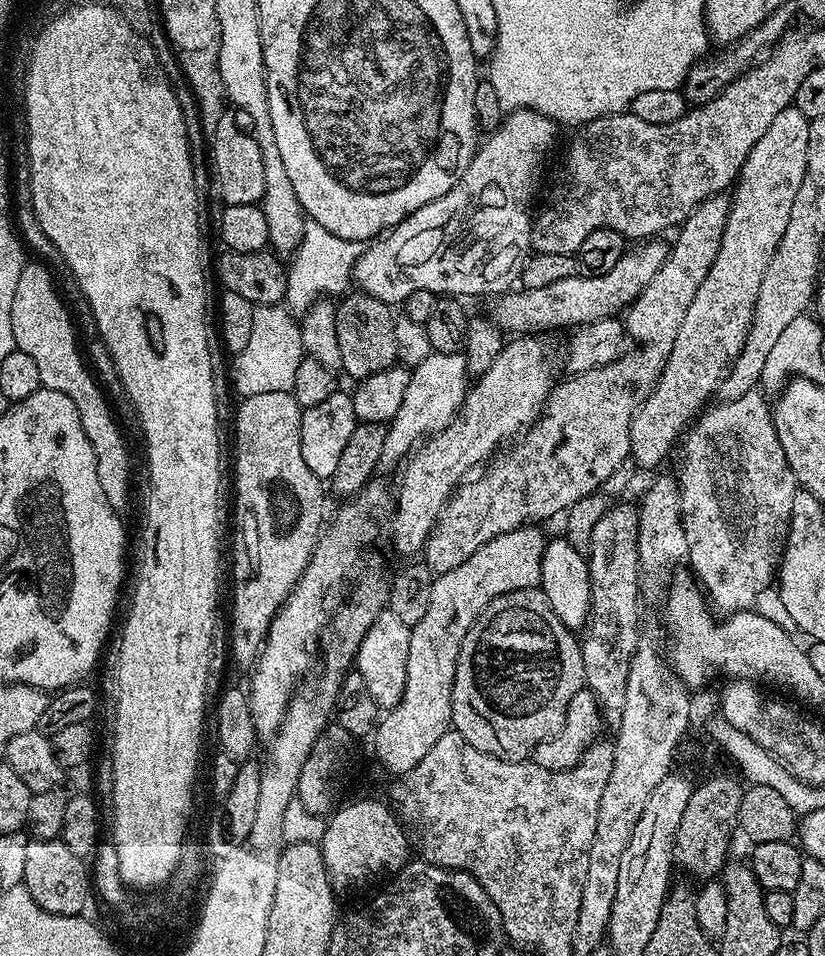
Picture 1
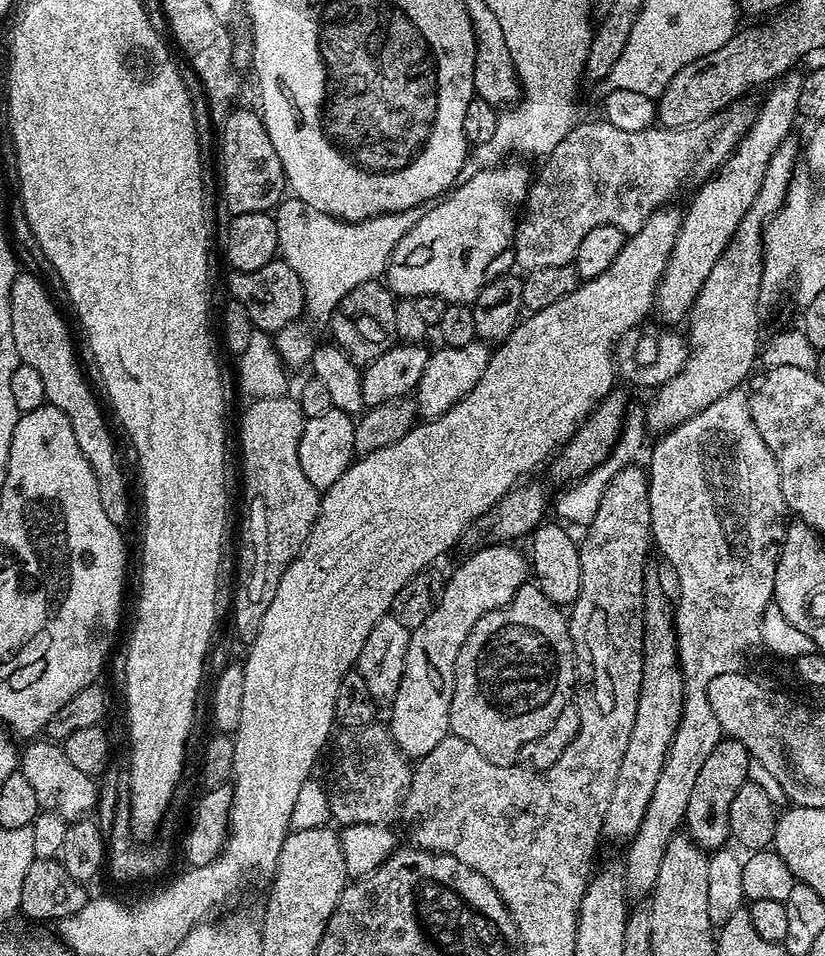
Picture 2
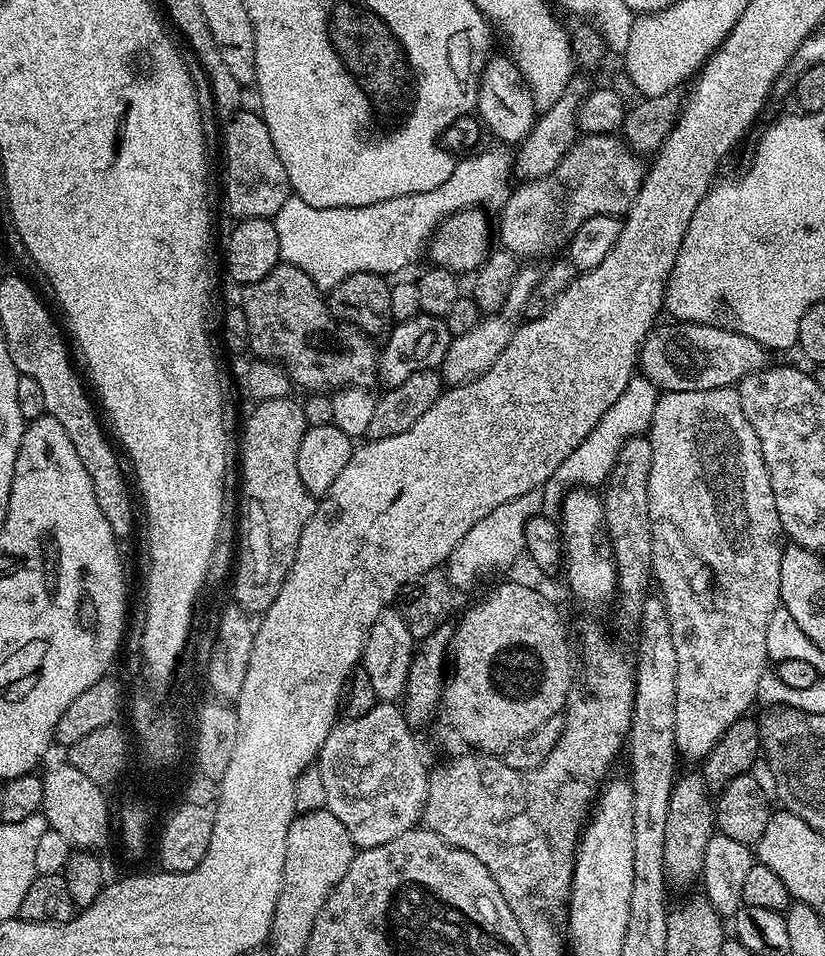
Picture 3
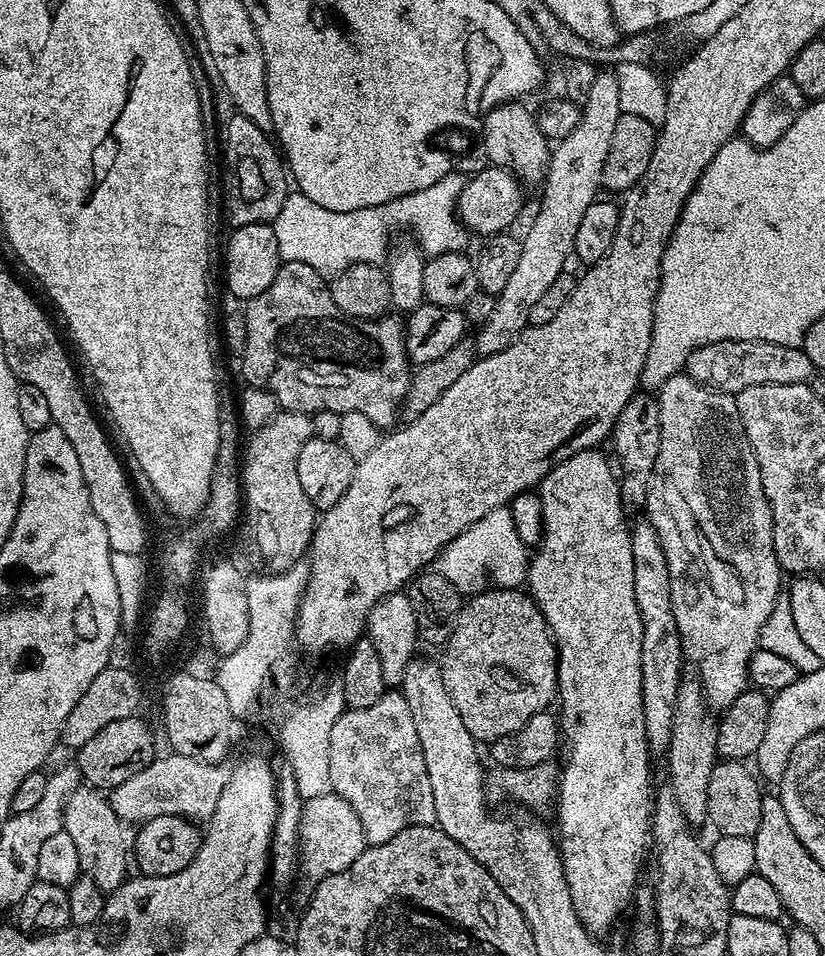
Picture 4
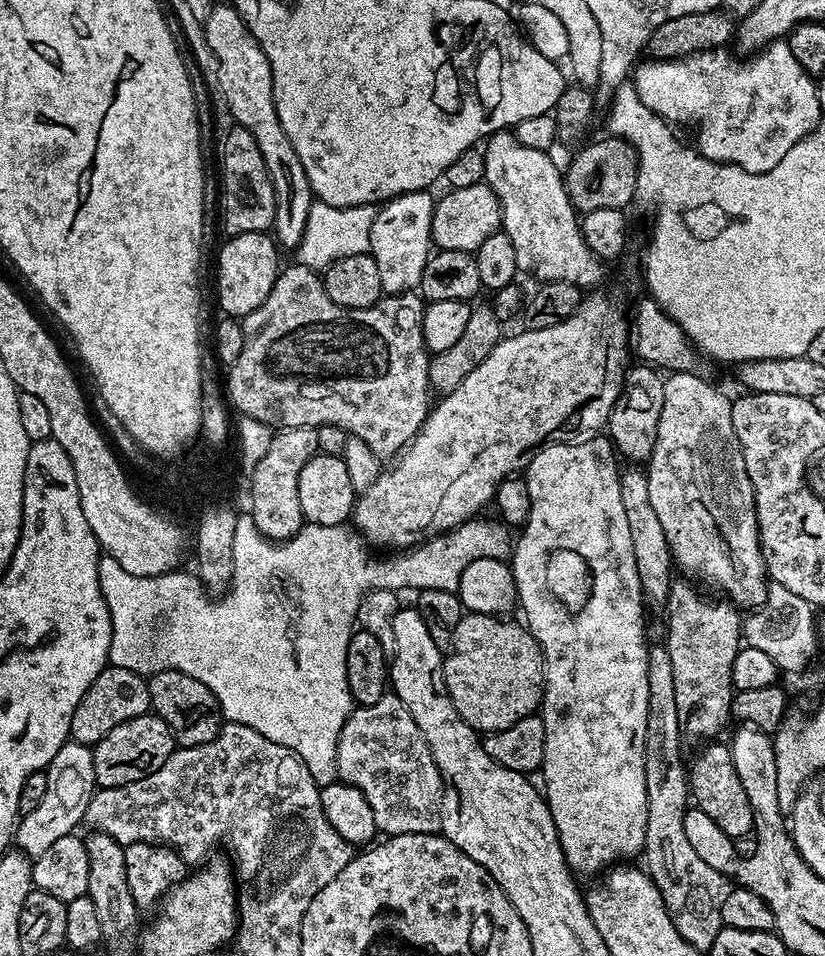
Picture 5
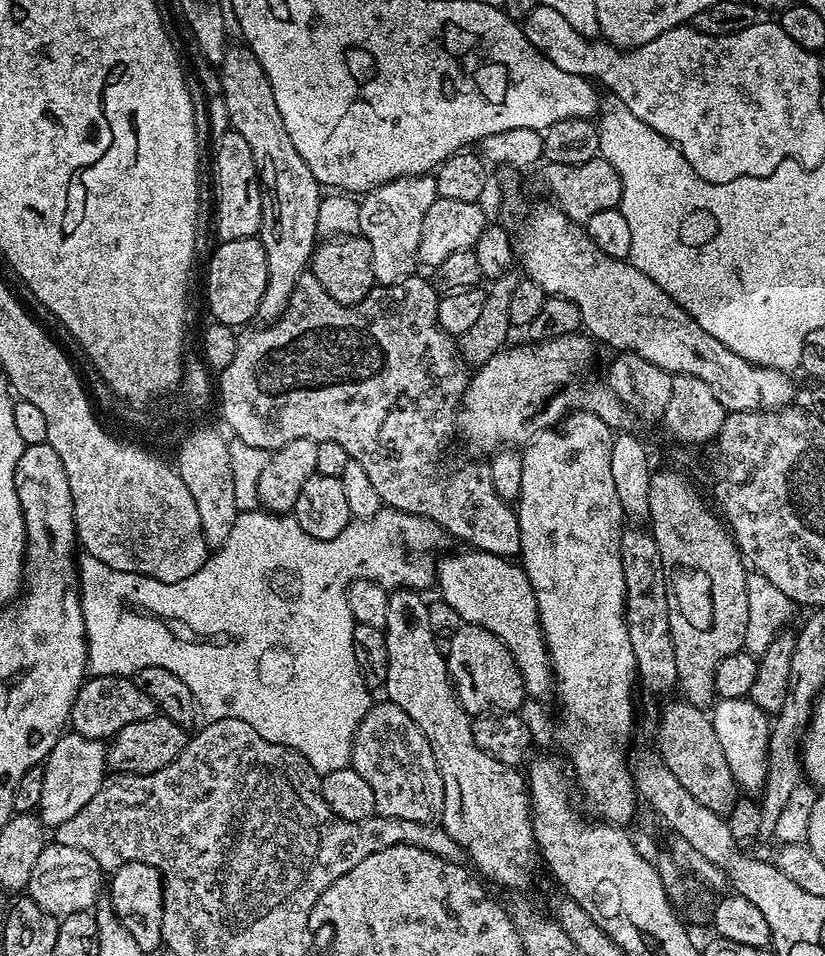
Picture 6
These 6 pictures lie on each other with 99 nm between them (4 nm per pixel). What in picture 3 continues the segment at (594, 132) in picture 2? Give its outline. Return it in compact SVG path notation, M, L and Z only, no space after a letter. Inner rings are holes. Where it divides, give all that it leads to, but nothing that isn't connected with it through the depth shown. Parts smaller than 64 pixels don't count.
M616 134L603 136L581 135L573 144L571 150L558 162L558 166L548 176L537 180L529 180L519 183L507 193L503 201L504 209L500 212L500 240L505 249L513 252L518 258L532 262L535 256L551 257L556 247L559 246L560 235L567 237L586 218L595 216L618 216L623 217L630 210L634 198L638 198L638 190L644 181L646 164L637 153L633 152L623 139Z

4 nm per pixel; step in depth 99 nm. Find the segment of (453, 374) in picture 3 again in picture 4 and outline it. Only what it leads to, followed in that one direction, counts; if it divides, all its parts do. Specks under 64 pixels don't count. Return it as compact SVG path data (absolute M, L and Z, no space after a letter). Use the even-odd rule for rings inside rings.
M597 71L594 86L590 86L590 94L582 101L578 126L574 130L570 130L570 134L566 134L566 138L559 140L551 149L548 167L542 181L544 193L540 196L540 209L536 212L536 221L529 226L528 233L520 240L518 266L512 271L506 286L502 286L502 290L496 296L496 305L494 311L490 313L490 318L486 323L479 325L477 332L480 333L474 336L474 348L480 356L498 354L502 350L506 350L506 346L513 344L520 337L521 332L529 327L528 319L534 302L538 302L538 297L554 283L554 278L565 275L564 263L567 262L568 256L570 260L573 255L574 234L578 234L578 225L582 223L582 214L586 214L586 210L590 210L590 206L598 199L599 192L596 191L601 191L602 188L600 182L602 166L606 162L606 154L610 150L610 138L614 138L614 125L618 123L621 114L619 81L615 71Z

